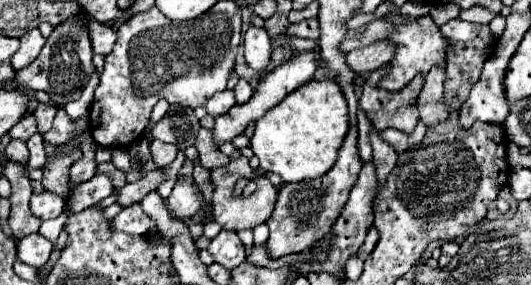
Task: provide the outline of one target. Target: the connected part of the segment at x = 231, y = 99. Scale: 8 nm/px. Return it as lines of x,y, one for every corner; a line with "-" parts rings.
221,90
213,98
209,98
205,108
207,108
207,114
221,116
221,114
227,114
233,104
235,104
235,94
231,90

